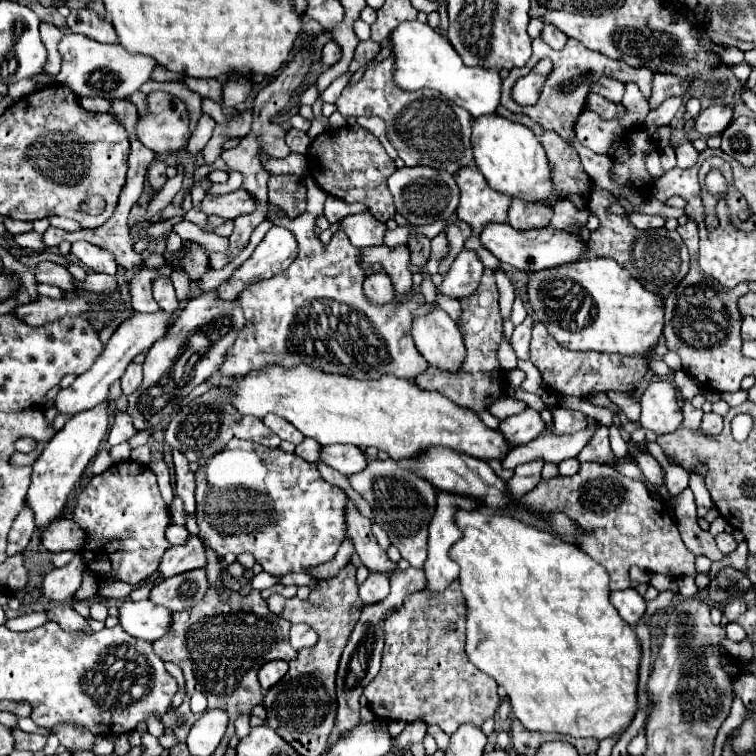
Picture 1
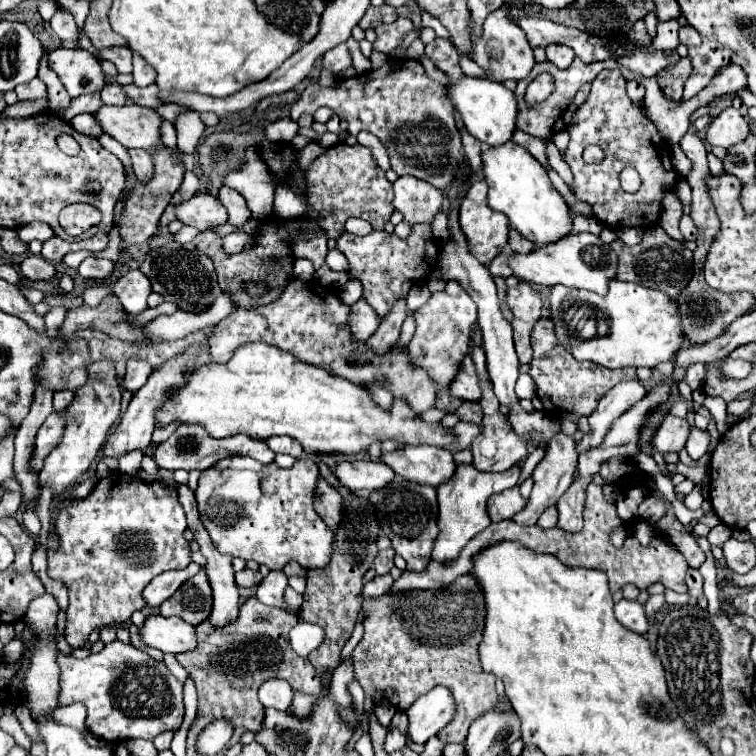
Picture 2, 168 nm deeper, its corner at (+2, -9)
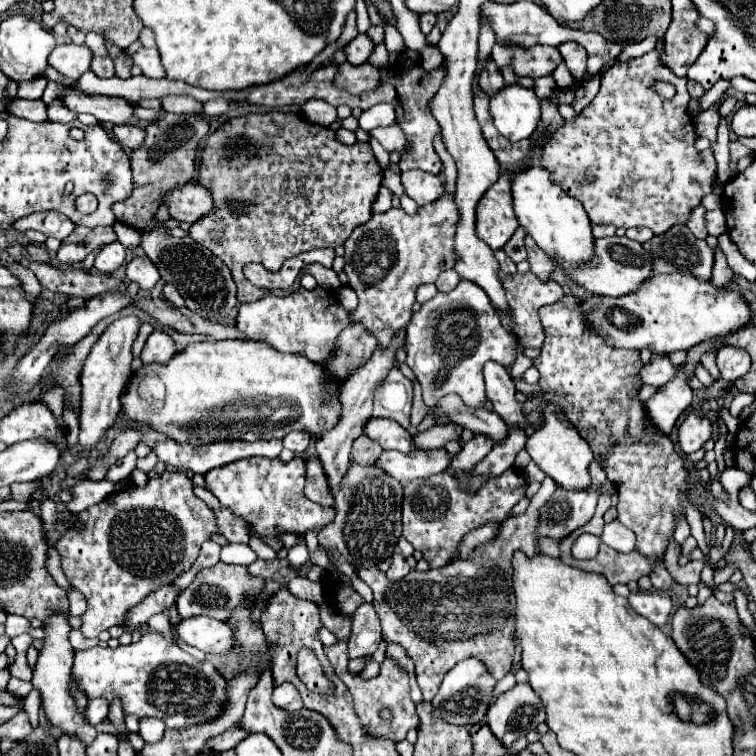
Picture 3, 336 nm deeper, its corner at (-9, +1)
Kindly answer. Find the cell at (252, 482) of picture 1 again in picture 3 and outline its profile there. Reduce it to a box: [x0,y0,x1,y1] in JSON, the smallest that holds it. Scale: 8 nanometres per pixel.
[205,458,335,550]

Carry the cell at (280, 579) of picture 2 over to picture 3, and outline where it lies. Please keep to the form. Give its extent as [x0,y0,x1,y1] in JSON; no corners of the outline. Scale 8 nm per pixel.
[287,538,309,566]

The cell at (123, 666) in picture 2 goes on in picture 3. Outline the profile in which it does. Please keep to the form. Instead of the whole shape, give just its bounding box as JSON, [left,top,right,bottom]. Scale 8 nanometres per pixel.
[73,632,227,728]

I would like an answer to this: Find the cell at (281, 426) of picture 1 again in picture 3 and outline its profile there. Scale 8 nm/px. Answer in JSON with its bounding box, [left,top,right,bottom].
[283,432,311,454]

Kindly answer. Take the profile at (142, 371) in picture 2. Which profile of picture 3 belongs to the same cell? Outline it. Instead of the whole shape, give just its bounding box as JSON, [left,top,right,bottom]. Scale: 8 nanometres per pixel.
[141,330,177,362]

